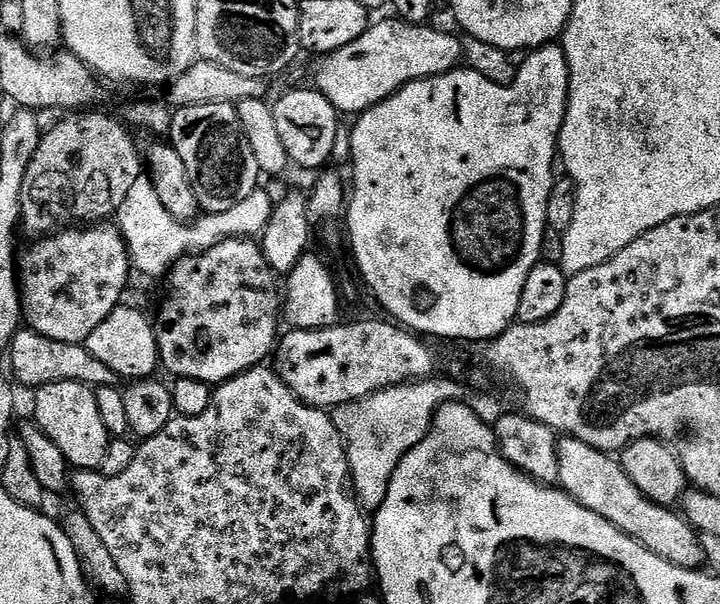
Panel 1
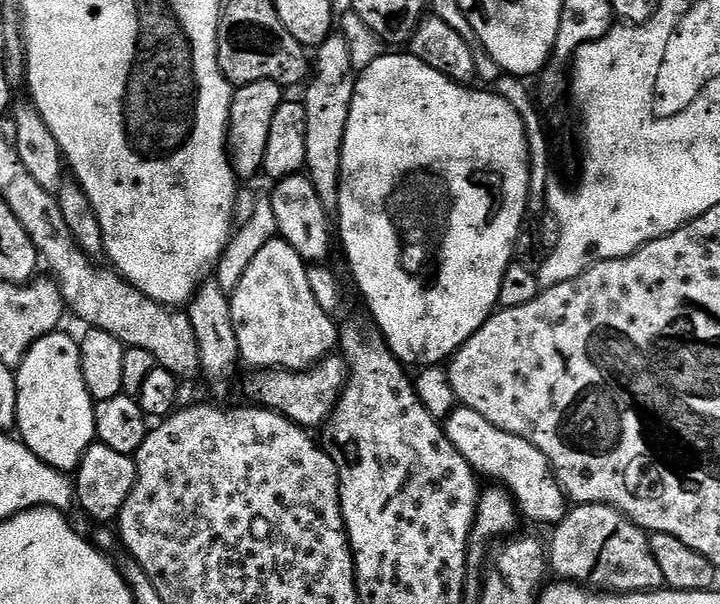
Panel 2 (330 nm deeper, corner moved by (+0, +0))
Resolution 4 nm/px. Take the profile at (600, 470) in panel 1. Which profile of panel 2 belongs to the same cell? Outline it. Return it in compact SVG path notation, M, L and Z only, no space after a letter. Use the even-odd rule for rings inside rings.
M463 406L453 408L442 427L454 450L458 450L462 458L466 458L477 477L489 476L492 479L489 481L508 489L525 521L533 520L536 524L555 526L568 515L570 501L561 490L546 454L542 454L538 446L526 442L526 438L518 438L506 430L498 430L498 426L486 422L482 414Z

